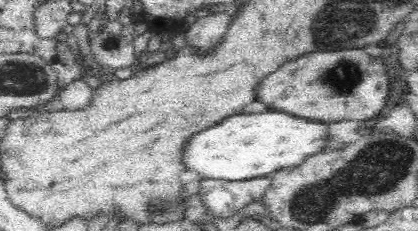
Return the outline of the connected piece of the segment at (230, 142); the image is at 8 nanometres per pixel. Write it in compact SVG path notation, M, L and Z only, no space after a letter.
M274 111L248 116L240 113L194 134L186 146L182 146L181 161L188 170L196 172L203 179L252 180L300 164L306 156L320 152L327 137L324 125L319 122Z

